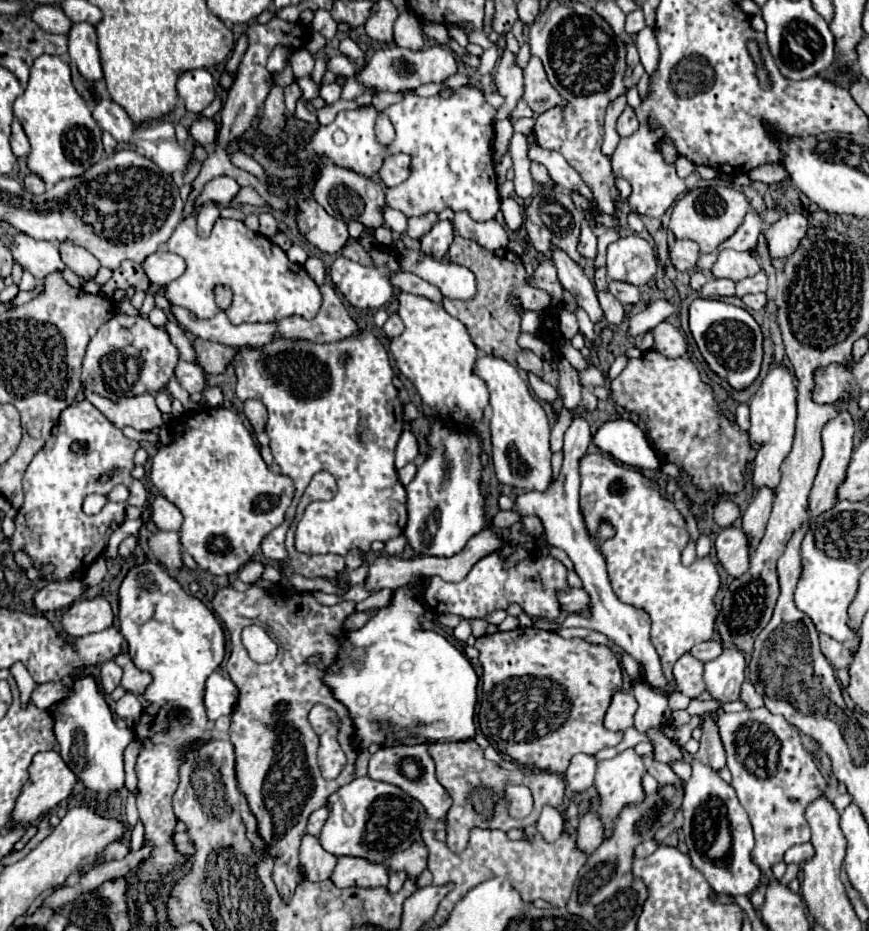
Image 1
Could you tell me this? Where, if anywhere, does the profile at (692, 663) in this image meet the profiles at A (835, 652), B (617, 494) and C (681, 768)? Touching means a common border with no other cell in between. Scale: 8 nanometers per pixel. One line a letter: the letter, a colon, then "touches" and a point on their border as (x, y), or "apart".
A: apart
B: touches (673, 667)
C: apart

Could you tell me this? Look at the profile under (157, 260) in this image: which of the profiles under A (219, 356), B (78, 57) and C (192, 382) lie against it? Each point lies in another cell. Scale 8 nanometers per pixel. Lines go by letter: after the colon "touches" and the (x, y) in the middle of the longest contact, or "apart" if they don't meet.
A: apart
B: apart
C: apart

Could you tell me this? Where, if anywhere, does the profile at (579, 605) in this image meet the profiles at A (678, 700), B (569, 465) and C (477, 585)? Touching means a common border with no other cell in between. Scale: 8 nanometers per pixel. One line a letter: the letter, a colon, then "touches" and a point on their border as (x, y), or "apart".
A: apart
B: touches (589, 605)
C: touches (557, 599)

